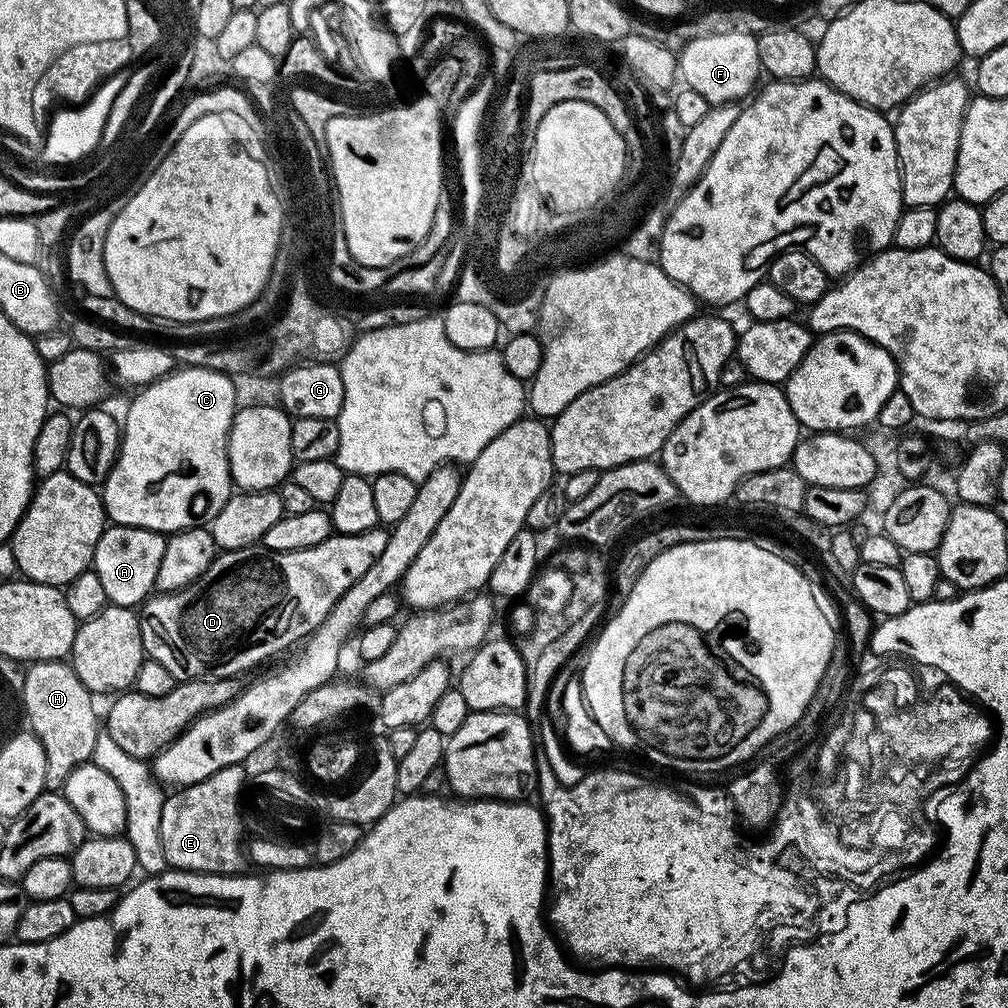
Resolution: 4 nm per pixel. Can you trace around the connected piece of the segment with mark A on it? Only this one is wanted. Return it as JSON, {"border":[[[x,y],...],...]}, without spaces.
{"border":[[[125,524],[105,527],[102,538],[98,538],[98,546],[94,550],[91,571],[96,572],[102,581],[109,605],[135,609],[153,595],[158,578],[158,566],[162,566],[167,545],[163,532]]]}

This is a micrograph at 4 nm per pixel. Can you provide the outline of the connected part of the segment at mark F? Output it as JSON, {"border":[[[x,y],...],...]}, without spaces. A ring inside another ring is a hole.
{"border":[[[741,30],[710,34],[710,38],[694,38],[694,42],[678,54],[678,76],[687,87],[698,90],[710,106],[740,102],[743,96],[751,97],[757,87],[756,79],[762,76],[756,36]]]}

